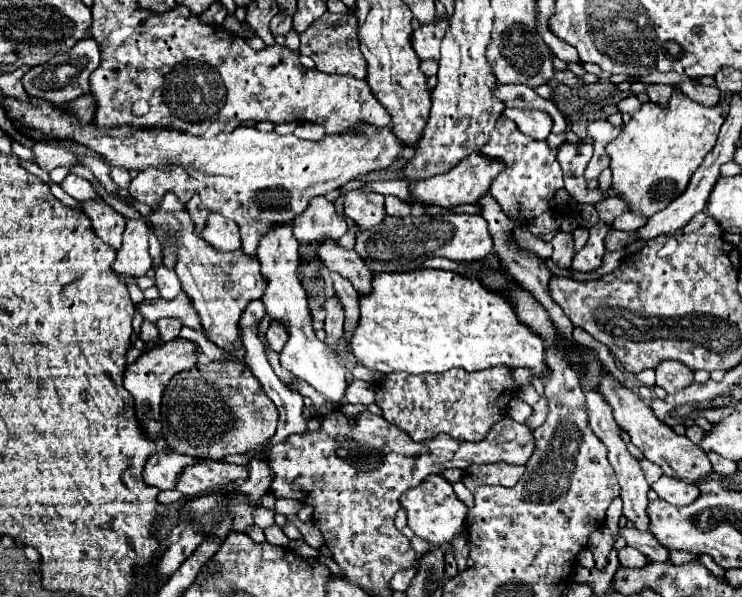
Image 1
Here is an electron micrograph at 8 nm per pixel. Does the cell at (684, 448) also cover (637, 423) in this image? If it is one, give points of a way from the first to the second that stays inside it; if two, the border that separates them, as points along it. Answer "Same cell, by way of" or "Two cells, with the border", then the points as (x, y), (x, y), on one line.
Same cell, by way of (644, 437)

